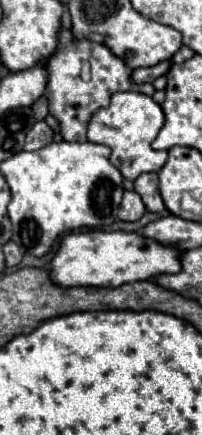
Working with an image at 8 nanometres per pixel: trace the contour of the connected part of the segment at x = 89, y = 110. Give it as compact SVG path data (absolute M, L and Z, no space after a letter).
M61 30L59 46L47 62L49 82L45 96L49 100L49 114L53 114L61 124L61 136L69 142L85 142L89 118L103 106L107 106L113 92L131 88L131 70L111 54L109 48L89 42L73 40L69 30Z

